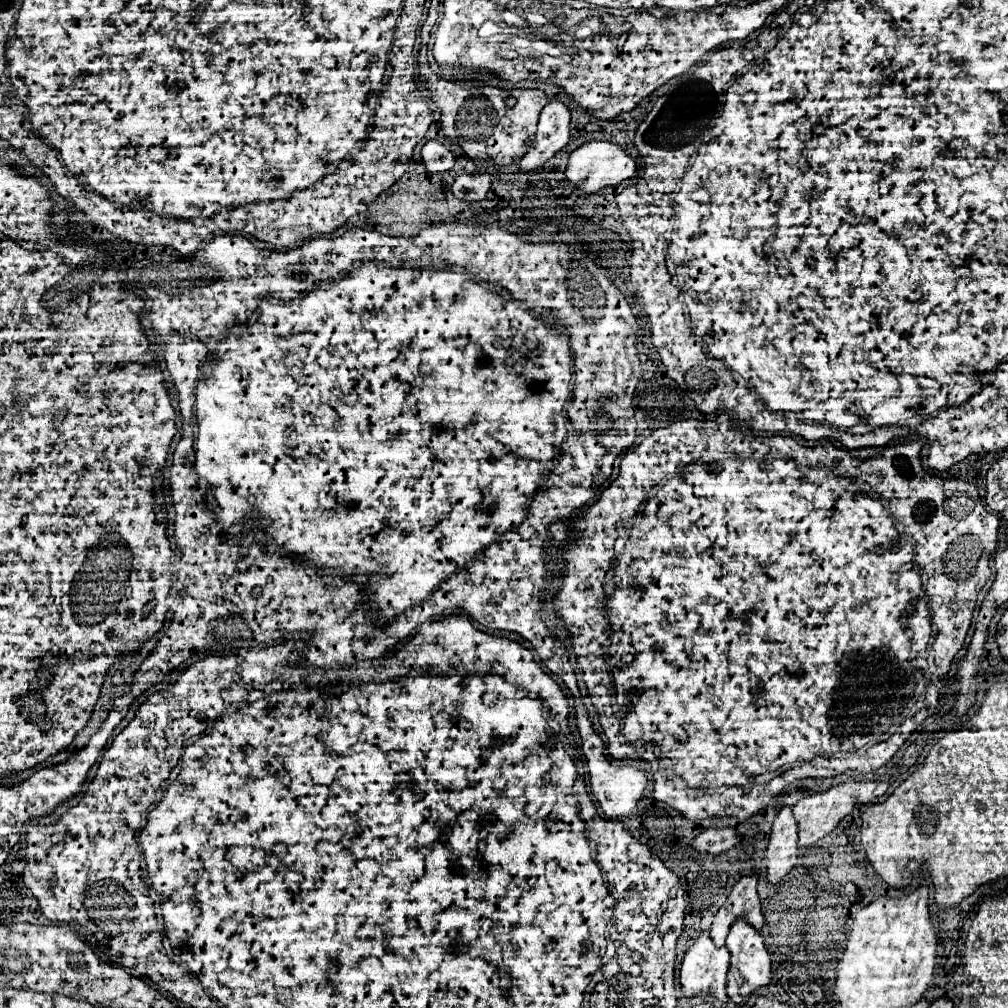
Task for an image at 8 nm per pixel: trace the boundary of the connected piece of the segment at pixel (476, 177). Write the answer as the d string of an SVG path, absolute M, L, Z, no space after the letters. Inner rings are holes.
M461 174L455 178L451 192L455 198L465 202L479 202L491 188L489 174Z

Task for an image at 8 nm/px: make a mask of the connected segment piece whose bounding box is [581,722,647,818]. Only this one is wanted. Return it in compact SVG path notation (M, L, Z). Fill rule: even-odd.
M587 722L587 732L581 734L581 748L585 752L587 758L587 766L589 766L589 782L591 782L591 792L595 796L595 800L599 802L601 810L605 812L607 818L619 818L619 816L627 816L639 802L639 798L643 796L643 790L647 786L647 776L643 770L635 768L631 760L609 760L603 754L603 742L601 738L593 732L591 722Z

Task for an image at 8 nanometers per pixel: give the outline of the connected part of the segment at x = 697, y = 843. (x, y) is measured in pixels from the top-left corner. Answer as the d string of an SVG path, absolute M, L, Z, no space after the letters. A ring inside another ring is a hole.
M711 828L701 832L697 838L691 840L691 850L697 854L721 854L733 848L739 842L739 836L733 828Z

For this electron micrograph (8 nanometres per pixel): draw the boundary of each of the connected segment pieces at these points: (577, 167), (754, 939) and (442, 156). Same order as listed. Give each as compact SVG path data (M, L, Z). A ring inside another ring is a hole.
M591 140L591 142L579 146L577 150L573 150L569 156L567 168L565 168L565 180L571 186L579 188L585 196L597 194L609 186L617 186L623 180L633 178L633 174L635 174L635 162L625 154L625 150L621 150L617 144L599 142L599 140Z
M739 918L731 926L725 946L731 952L731 962L727 972L727 996L735 1006L743 1006L755 990L771 984L771 958L769 952L765 950L763 936L755 928L751 928L743 918Z
M429 140L423 148L421 148L421 160L425 164L425 168L431 174L441 174L441 172L449 172L455 164L455 156L451 154L451 150L441 144L439 140Z

